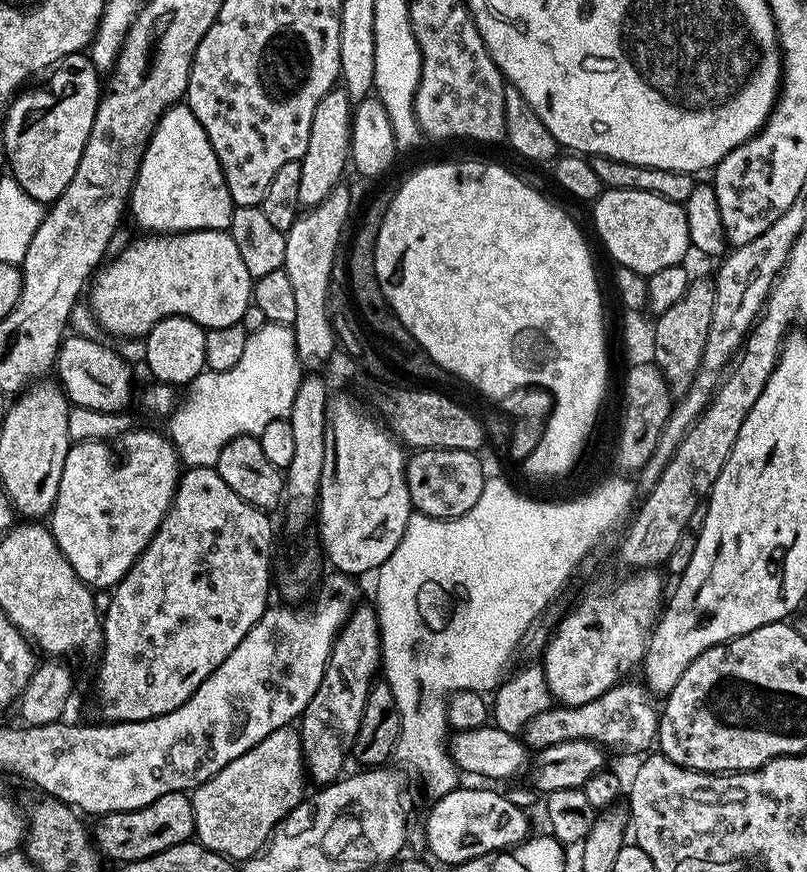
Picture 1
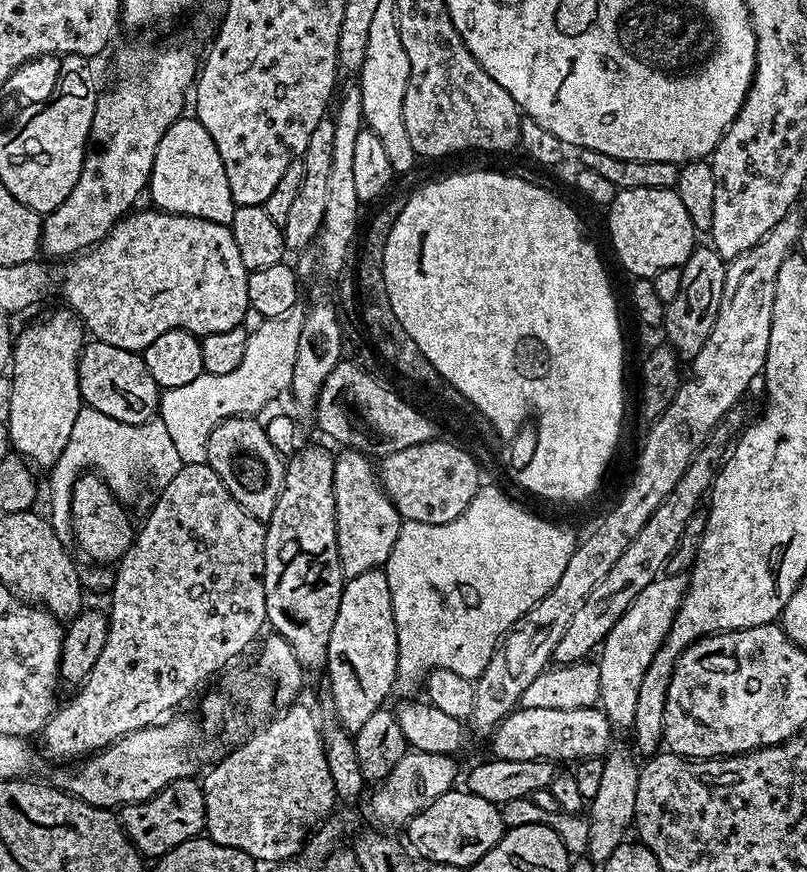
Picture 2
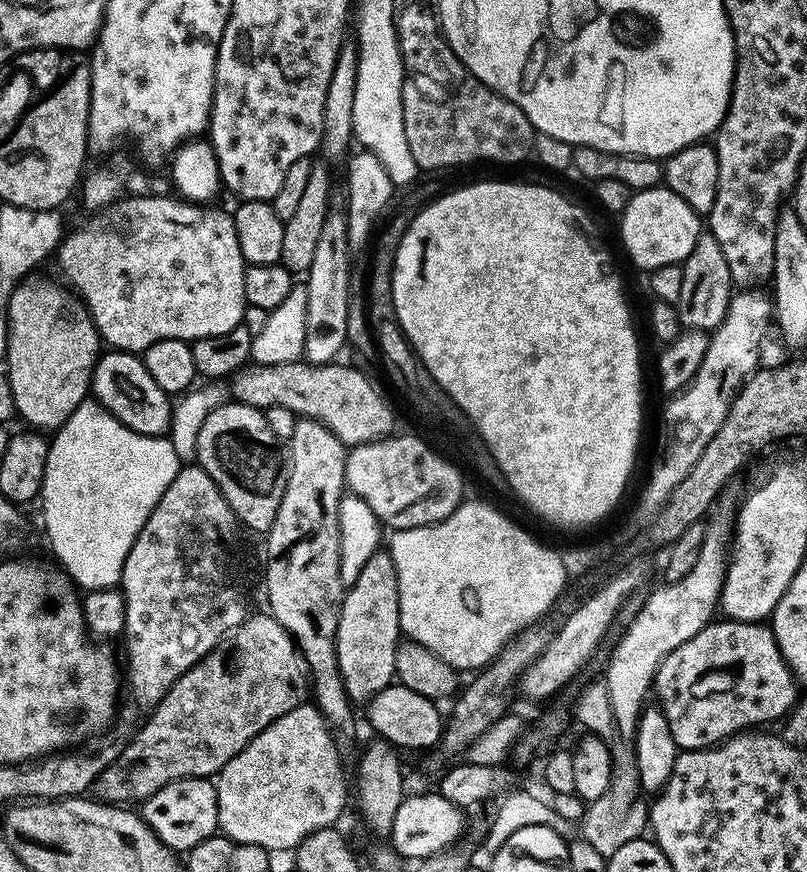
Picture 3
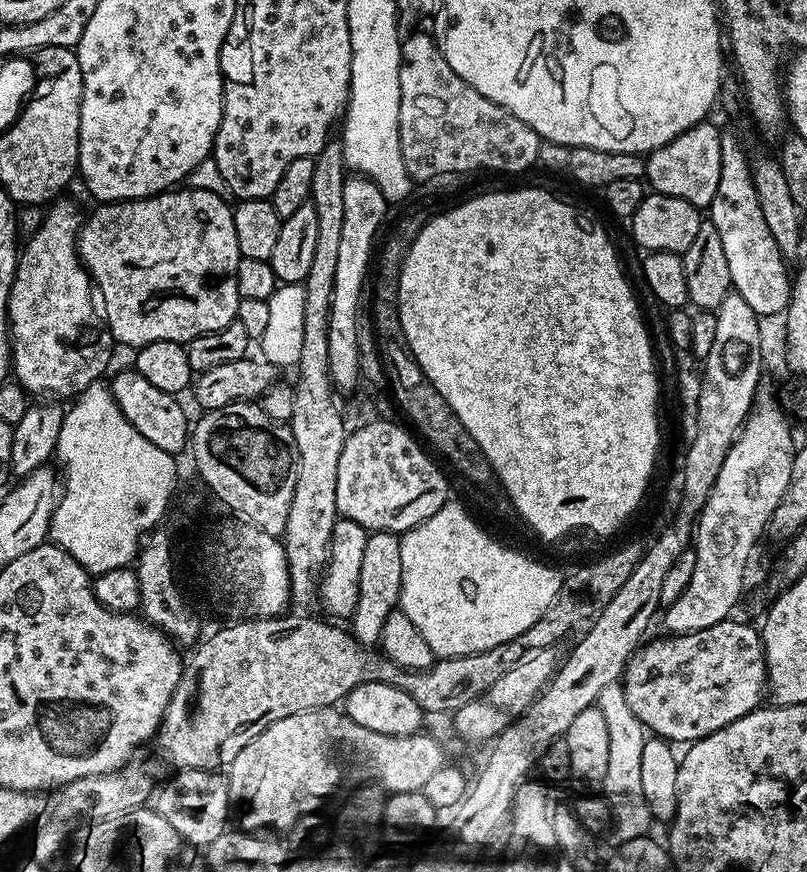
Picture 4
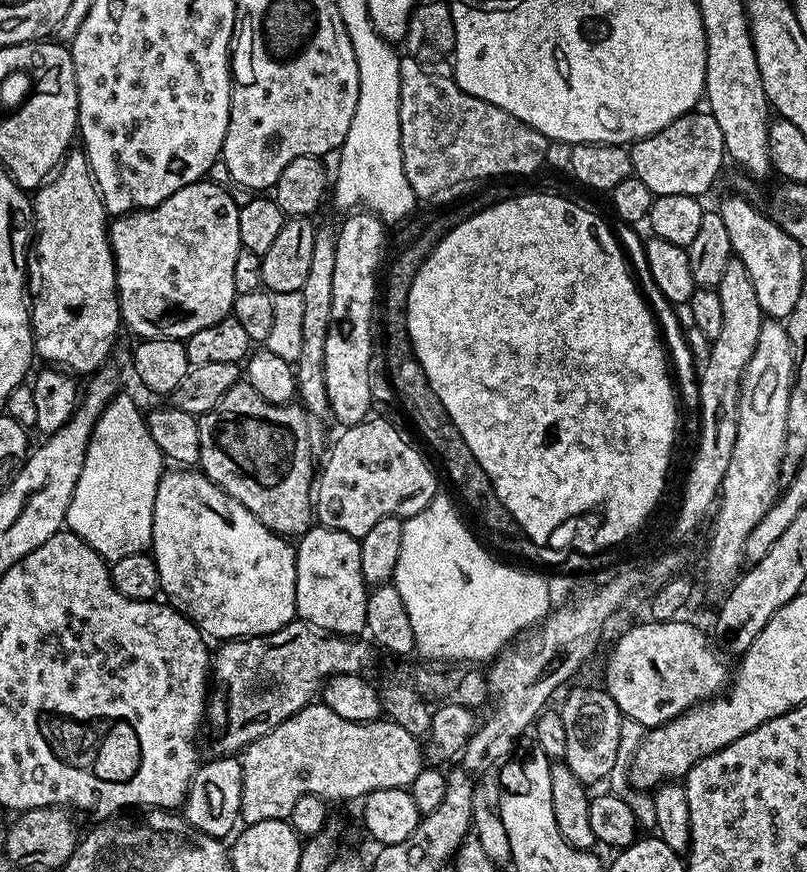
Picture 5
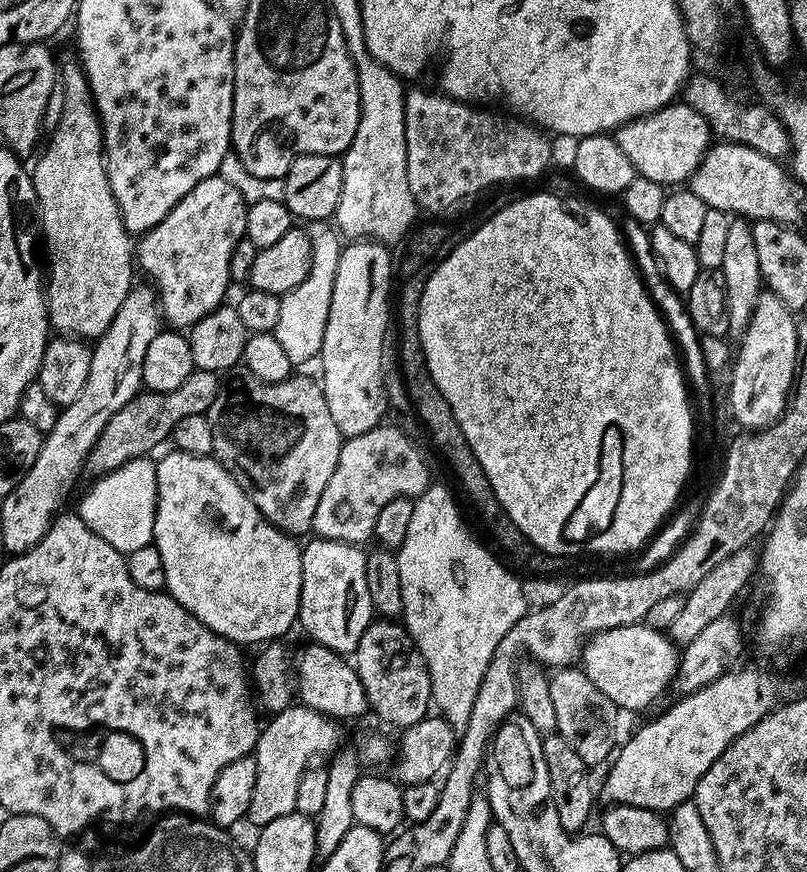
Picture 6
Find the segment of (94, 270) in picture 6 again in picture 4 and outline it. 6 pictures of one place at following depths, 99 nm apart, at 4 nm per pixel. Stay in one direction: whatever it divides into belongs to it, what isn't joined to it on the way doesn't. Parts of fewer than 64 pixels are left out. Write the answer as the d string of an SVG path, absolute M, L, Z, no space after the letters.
M57 199L43 213L39 228L31 233L28 245L25 248L23 245L16 261L16 277L8 295L8 323L12 346L10 368L14 373L15 383L20 384L29 394L49 392L52 395L49 397L52 398L75 398L86 390L86 386L101 379L112 360L112 348L114 349L112 334L94 299L94 281L87 268L80 263L78 241L82 216L76 213L76 208L70 201L64 199Z

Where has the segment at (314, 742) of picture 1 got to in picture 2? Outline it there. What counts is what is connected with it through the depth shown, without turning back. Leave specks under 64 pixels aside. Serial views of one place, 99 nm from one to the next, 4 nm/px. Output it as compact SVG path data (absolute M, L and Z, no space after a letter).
M383 567L366 570L366 574L358 574L345 579L342 590L342 602L338 602L338 618L334 618L334 630L330 630L330 646L328 647L328 692L338 717L340 726L355 734L364 722L383 707L392 688L397 687L396 671L398 670L398 630L394 622L394 606L390 594L390 582L387 571Z

